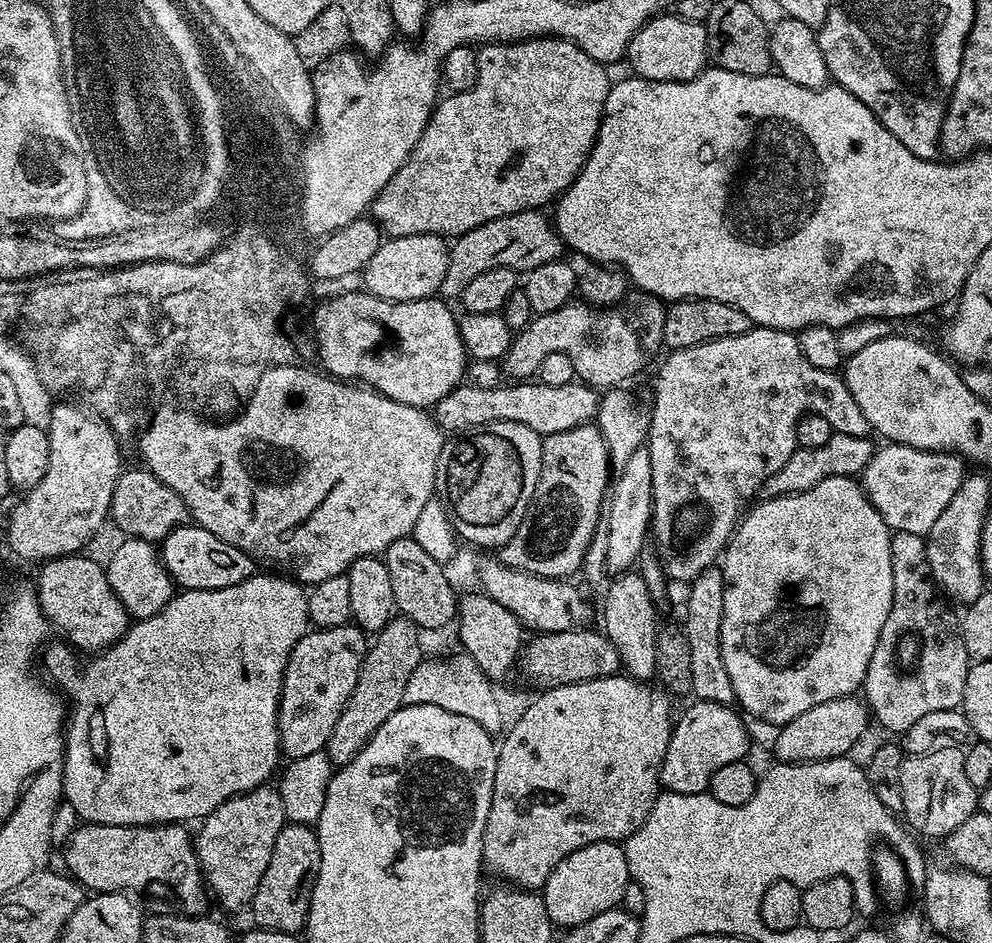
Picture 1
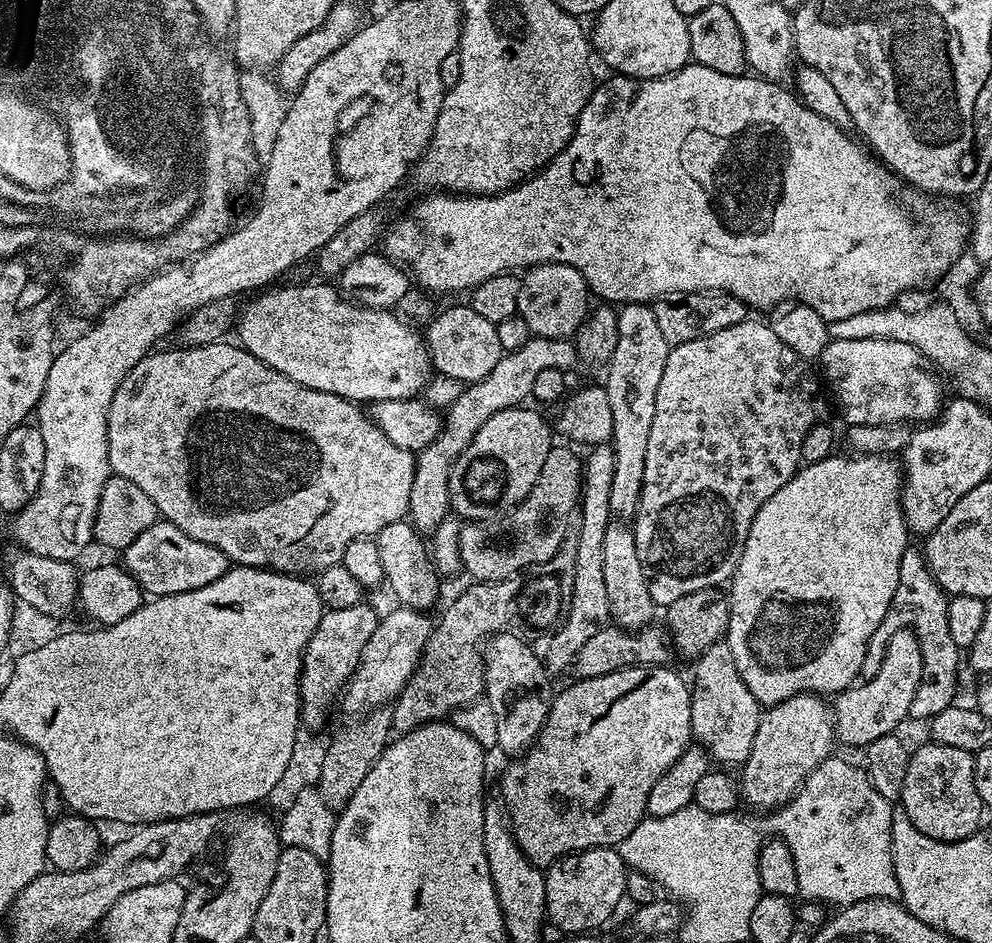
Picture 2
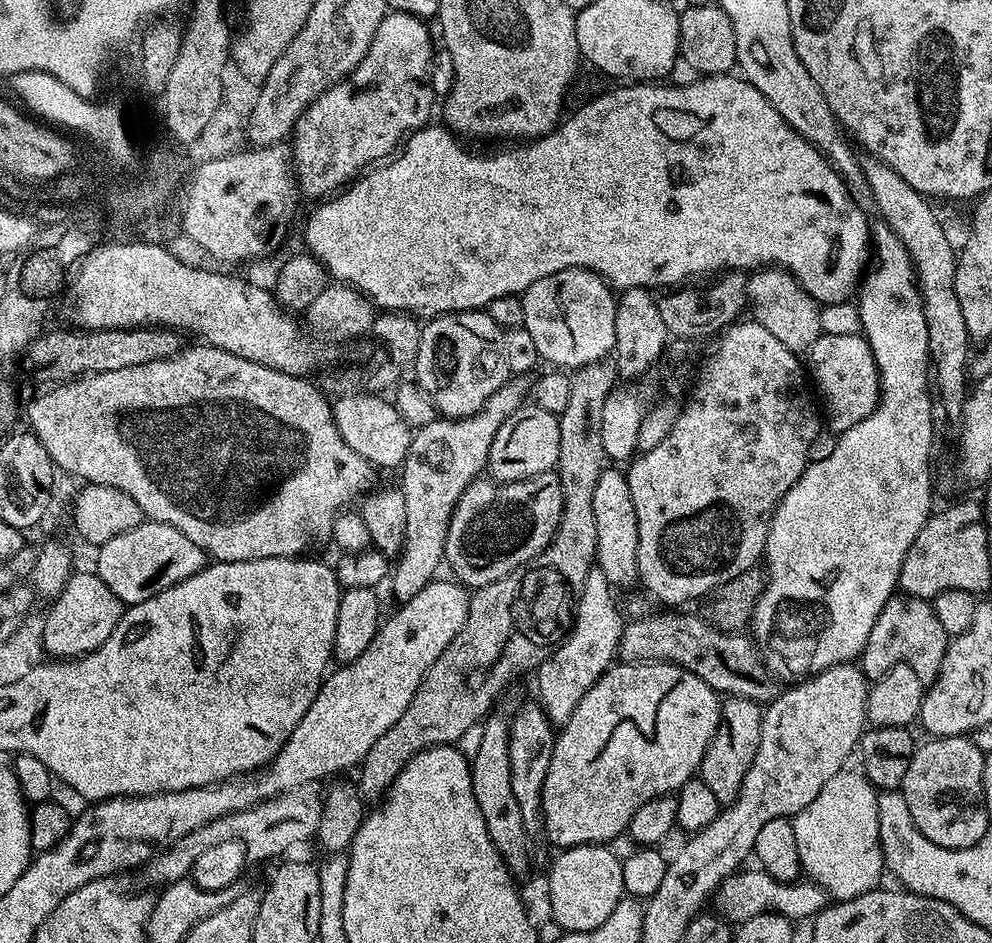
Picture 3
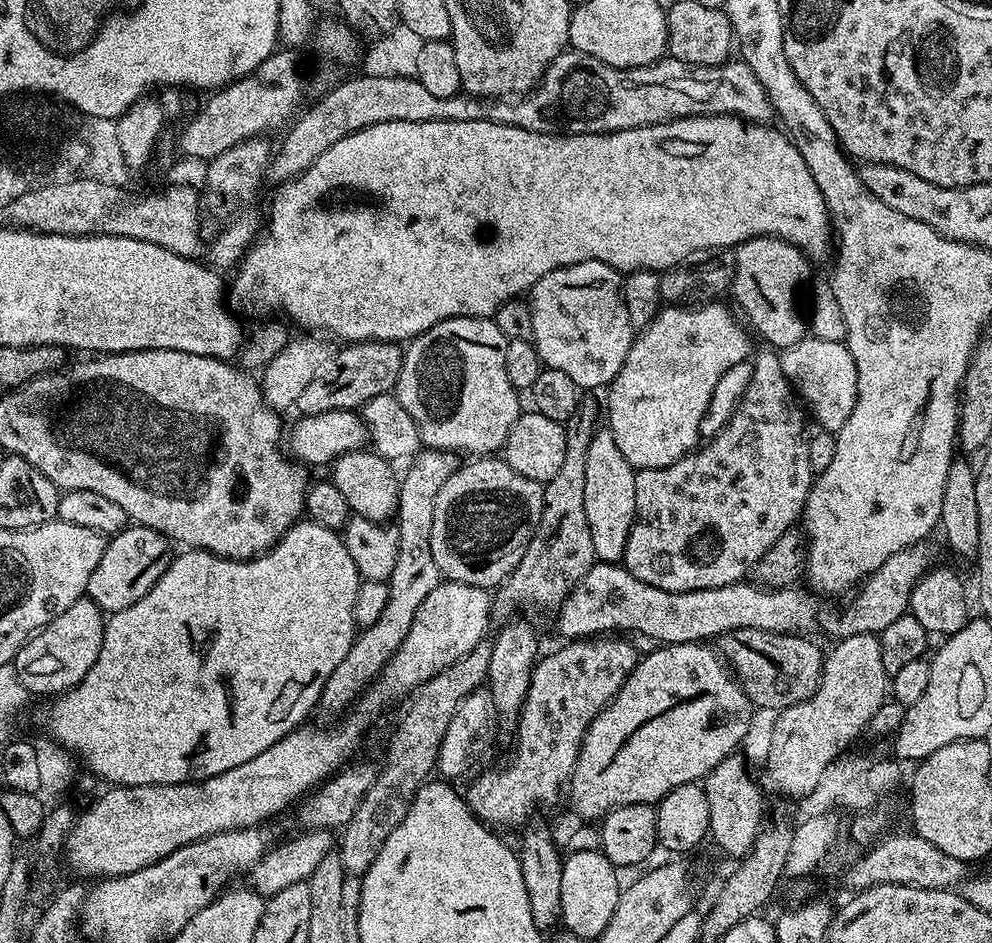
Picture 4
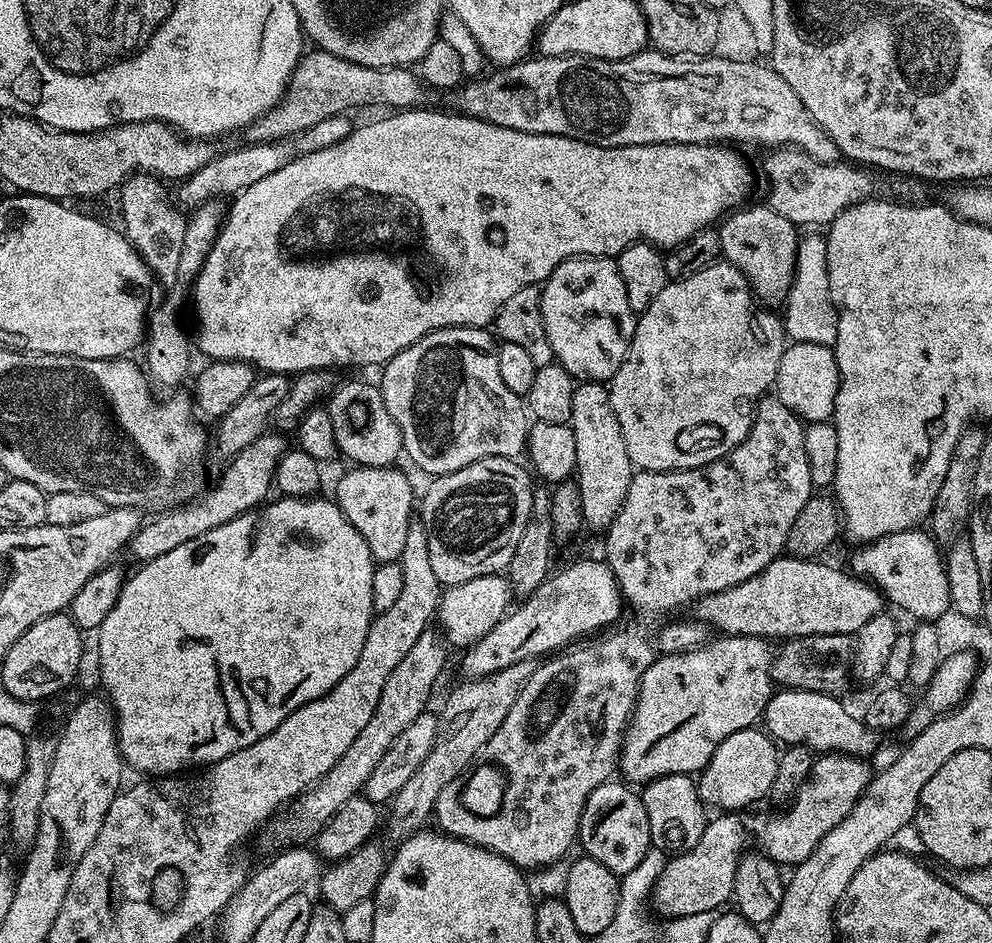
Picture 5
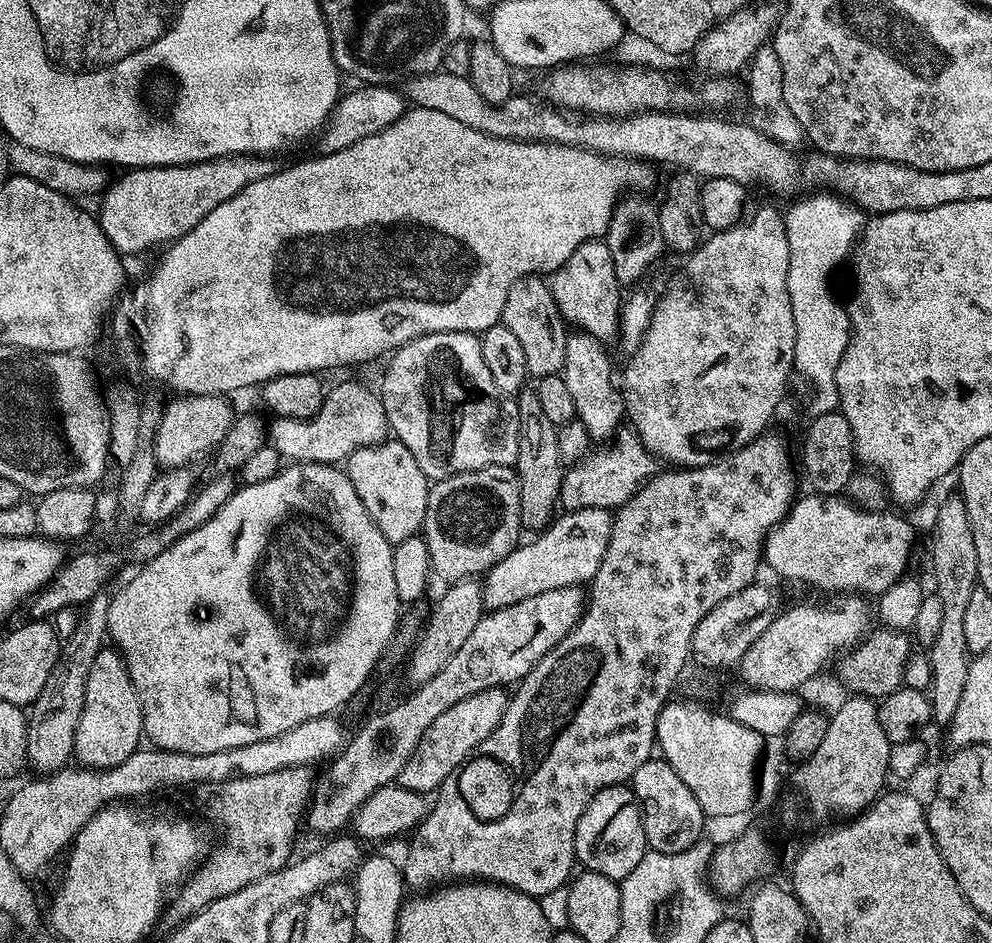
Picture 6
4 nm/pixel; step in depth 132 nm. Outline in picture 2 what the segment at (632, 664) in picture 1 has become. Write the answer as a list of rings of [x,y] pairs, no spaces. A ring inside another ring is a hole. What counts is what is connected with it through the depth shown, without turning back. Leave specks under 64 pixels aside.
[[[612,522],[608,525],[602,543],[603,581],[606,582],[606,595],[609,602],[610,620],[617,628],[639,630],[653,623],[652,615],[658,612],[657,605],[651,600],[647,589],[644,566],[638,558],[633,529],[624,522]]]

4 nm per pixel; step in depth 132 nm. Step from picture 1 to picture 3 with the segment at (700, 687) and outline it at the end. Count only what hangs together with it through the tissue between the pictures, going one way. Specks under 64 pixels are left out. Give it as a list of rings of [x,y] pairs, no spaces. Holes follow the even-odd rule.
[[[728,698],[720,705],[720,725],[702,758],[698,779],[710,786],[721,806],[731,804],[742,790],[746,770],[750,770],[750,762],[754,762],[754,754],[758,750],[763,717],[761,705],[754,700]]]

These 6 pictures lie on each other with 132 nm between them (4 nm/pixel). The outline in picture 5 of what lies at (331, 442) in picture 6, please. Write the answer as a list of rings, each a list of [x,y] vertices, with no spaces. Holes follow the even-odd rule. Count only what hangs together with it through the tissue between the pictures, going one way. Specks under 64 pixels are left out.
[[[348,380],[331,393],[330,413],[333,418],[334,438],[341,457],[352,460],[353,465],[365,468],[391,468],[404,452],[404,439],[398,422],[386,410],[379,387],[364,380]]]

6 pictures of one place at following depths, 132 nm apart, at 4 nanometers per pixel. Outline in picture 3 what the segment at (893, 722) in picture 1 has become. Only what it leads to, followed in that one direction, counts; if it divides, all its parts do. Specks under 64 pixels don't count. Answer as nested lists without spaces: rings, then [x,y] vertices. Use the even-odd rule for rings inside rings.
[[[893,594],[886,606],[882,606],[878,622],[874,622],[874,627],[870,629],[870,638],[866,638],[866,646],[858,657],[858,667],[867,680],[875,682],[894,666],[905,664],[927,686],[938,678],[949,643],[950,638],[946,630],[942,630],[942,622],[938,622],[938,614],[934,614],[931,600]]]

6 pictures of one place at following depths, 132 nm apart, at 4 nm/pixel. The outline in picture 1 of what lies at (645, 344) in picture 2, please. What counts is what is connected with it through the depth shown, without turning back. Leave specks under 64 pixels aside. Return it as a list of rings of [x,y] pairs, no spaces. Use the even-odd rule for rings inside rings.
[[[642,446],[630,454],[626,466],[615,473],[610,488],[610,499],[606,504],[606,529],[608,532],[605,569],[619,574],[629,571],[640,560],[644,548],[644,535],[649,535],[652,527],[653,470],[650,470],[650,454]]]

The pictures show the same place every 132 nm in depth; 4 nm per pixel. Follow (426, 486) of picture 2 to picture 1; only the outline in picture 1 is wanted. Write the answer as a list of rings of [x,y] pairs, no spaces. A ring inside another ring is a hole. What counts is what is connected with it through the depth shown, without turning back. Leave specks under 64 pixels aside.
[[[633,291],[611,308],[593,308],[583,302],[563,304],[553,312],[541,312],[515,333],[502,368],[513,381],[535,377],[546,354],[566,354],[574,362],[577,377],[589,388],[607,390],[642,371],[664,342],[665,301],[649,292]]]

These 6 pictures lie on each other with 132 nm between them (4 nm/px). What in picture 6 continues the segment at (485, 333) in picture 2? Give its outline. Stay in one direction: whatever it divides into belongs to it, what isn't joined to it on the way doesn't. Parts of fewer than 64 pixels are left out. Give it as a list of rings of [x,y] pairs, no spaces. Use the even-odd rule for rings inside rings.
[[[435,332],[429,336],[419,336],[417,340],[411,340],[408,344],[395,349],[391,353],[392,361],[388,364],[388,369],[384,372],[384,385],[378,388],[380,401],[384,404],[388,427],[391,435],[395,439],[401,440],[414,454],[418,466],[422,466],[422,474],[428,476],[429,481],[435,482],[445,480],[448,476],[457,476],[470,470],[478,470],[486,466],[498,466],[499,464],[515,465],[518,458],[518,410],[515,399],[511,396],[504,396],[494,386],[494,378],[490,378],[490,369],[486,366],[486,358],[482,358],[482,346],[479,335],[470,332]]]

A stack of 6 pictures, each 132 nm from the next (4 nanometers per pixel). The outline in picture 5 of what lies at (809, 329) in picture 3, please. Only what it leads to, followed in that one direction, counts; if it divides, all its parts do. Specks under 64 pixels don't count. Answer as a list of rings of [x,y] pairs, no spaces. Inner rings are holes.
[[[767,204],[750,205],[733,209],[719,223],[717,232],[721,255],[747,278],[748,285],[758,300],[766,304],[783,303],[788,297],[796,272],[799,229]]]

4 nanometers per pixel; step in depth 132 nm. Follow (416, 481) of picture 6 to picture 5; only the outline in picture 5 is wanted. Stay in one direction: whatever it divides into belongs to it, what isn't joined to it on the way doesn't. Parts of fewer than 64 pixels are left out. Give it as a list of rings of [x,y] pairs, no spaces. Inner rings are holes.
[[[400,466],[391,468],[349,467],[349,472],[340,476],[336,484],[334,499],[339,504],[342,514],[366,538],[366,546],[370,546],[373,561],[385,564],[391,560],[399,561],[406,546],[406,534],[414,522],[412,503],[417,503],[418,496],[412,493],[412,484]]]

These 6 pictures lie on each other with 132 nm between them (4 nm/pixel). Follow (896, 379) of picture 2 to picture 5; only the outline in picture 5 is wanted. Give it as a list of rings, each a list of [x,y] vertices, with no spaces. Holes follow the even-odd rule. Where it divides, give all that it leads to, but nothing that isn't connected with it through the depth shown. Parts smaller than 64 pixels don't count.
[[[792,342],[782,354],[782,362],[778,362],[778,374],[774,385],[774,395],[780,399],[782,406],[796,413],[808,424],[831,421],[836,411],[840,371],[835,351],[827,344],[814,342]]]

